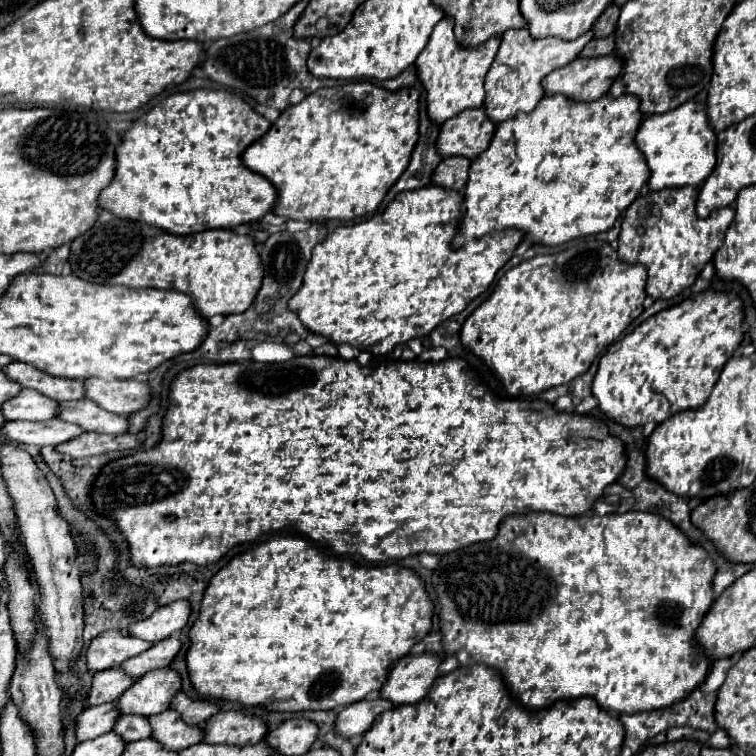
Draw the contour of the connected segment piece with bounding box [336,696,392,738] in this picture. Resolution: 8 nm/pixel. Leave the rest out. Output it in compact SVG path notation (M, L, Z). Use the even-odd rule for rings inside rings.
M370 696L366 700L360 700L356 704L342 708L336 718L336 728L346 738L362 736L364 732L370 730L374 720L390 708L392 708L390 700L384 700L380 696Z

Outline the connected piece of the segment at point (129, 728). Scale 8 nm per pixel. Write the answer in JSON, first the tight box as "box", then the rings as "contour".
{"box":[114,714,152,742],"contour":[[[124,714],[118,718],[114,732],[118,732],[126,742],[134,742],[134,740],[142,740],[142,738],[150,738],[152,730],[150,730],[150,722],[146,716],[134,716],[134,714]]]}

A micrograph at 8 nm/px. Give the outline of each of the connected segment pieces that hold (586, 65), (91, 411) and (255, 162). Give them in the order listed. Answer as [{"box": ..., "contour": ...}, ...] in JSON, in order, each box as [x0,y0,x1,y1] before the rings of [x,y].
[{"box":[544,56,622,100],"contour":[[[596,56],[576,58],[570,64],[554,70],[544,80],[546,92],[560,92],[572,100],[596,100],[610,90],[610,84],[622,72],[622,58]]]},{"box":[58,398,128,434],"contour":[[[90,398],[62,404],[62,412],[58,418],[66,420],[66,422],[74,422],[74,424],[90,430],[90,432],[102,432],[102,434],[128,432],[128,418],[106,412]]]},{"box":[244,82,420,220],"contour":[[[350,82],[336,88],[318,88],[300,104],[288,106],[272,124],[266,136],[256,140],[244,152],[244,164],[266,176],[278,190],[274,214],[290,220],[352,220],[374,212],[384,200],[386,192],[396,184],[410,164],[412,150],[418,142],[420,122],[420,90],[402,88],[390,92],[372,82]]]}]

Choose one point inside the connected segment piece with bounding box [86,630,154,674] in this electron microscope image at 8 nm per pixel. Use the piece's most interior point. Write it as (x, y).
(109, 650)

